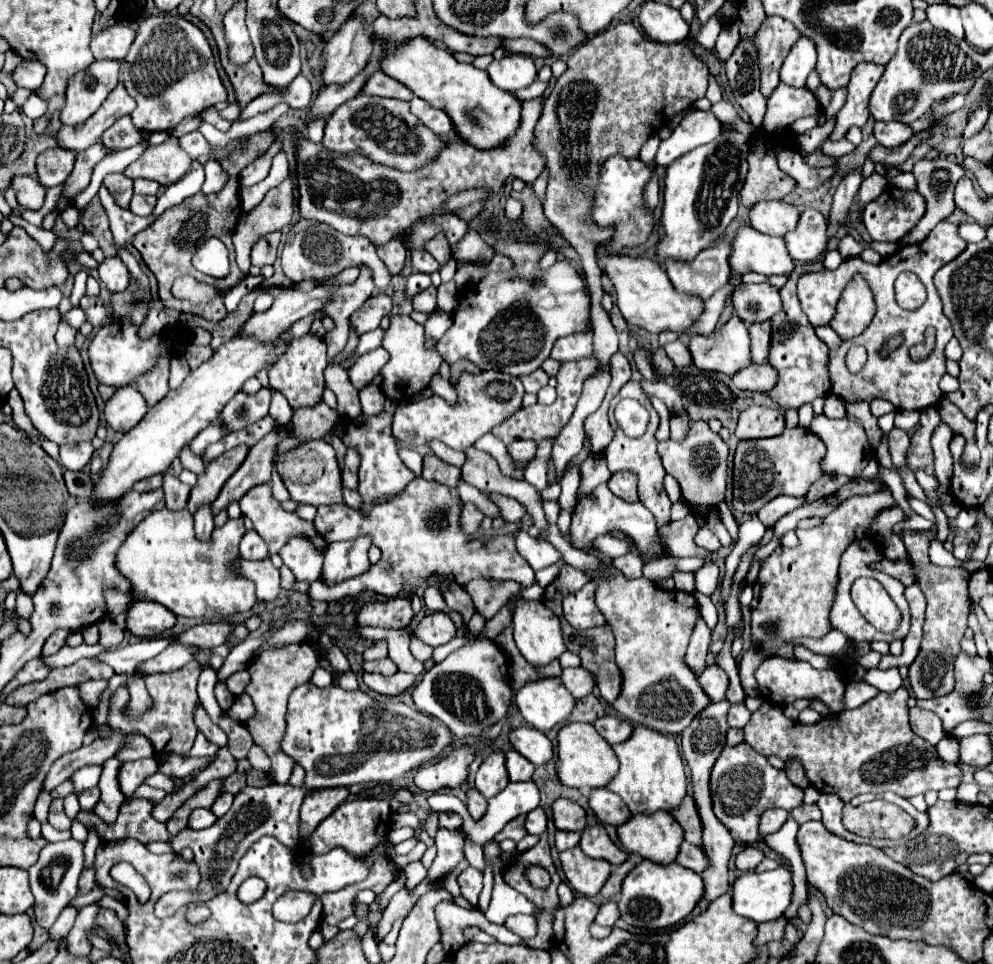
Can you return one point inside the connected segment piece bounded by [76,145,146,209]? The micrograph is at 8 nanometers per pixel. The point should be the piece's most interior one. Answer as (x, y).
(116, 163)

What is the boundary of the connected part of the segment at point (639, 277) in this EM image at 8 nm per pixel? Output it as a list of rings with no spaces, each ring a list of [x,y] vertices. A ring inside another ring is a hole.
[[[602,245],[596,247],[596,259],[602,271],[606,271],[616,287],[618,293],[618,307],[622,317],[628,325],[646,329],[648,333],[662,333],[662,331],[676,331],[678,335],[690,329],[700,315],[704,313],[704,301],[696,295],[686,295],[674,289],[668,281],[666,269],[650,259],[630,259],[622,253],[608,255]]]

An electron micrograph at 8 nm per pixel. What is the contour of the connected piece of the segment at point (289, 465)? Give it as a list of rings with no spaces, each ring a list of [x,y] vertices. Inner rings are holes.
[[[326,439],[304,441],[296,449],[290,449],[288,453],[280,455],[278,461],[276,461],[276,471],[282,477],[282,481],[284,481],[286,489],[290,491],[292,499],[296,499],[304,505],[320,507],[320,505],[344,503],[344,499],[342,499],[342,479],[340,479],[336,453]]]

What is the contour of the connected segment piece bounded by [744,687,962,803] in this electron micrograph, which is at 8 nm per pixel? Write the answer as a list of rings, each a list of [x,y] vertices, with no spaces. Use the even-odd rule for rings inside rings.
[[[904,687],[892,693],[880,691],[874,699],[870,699],[862,707],[824,717],[814,725],[802,725],[802,723],[790,721],[784,717],[778,705],[764,701],[762,707],[756,713],[752,713],[750,723],[744,727],[744,741],[764,757],[774,755],[774,757],[780,757],[782,761],[790,761],[790,759],[800,761],[810,785],[814,785],[820,793],[836,793],[846,803],[860,793],[878,795],[884,791],[894,791],[896,795],[908,799],[932,789],[940,791],[946,787],[958,787],[962,781],[960,767],[944,763],[938,757],[934,745],[928,745],[928,741],[924,741],[910,729],[906,701],[908,701],[908,691]]]

